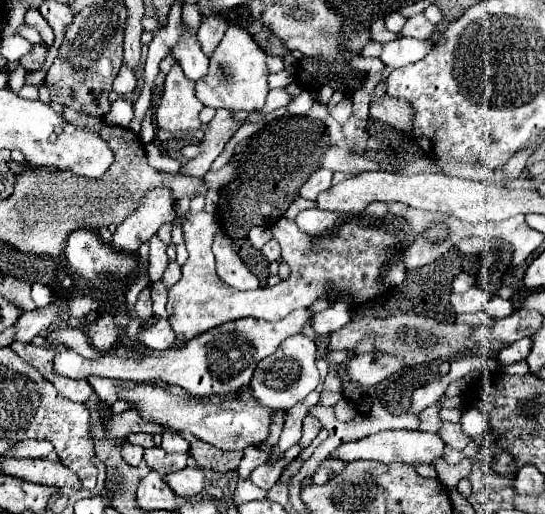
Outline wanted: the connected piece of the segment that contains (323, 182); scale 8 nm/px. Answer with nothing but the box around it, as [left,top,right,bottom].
[301,169,333,201]

